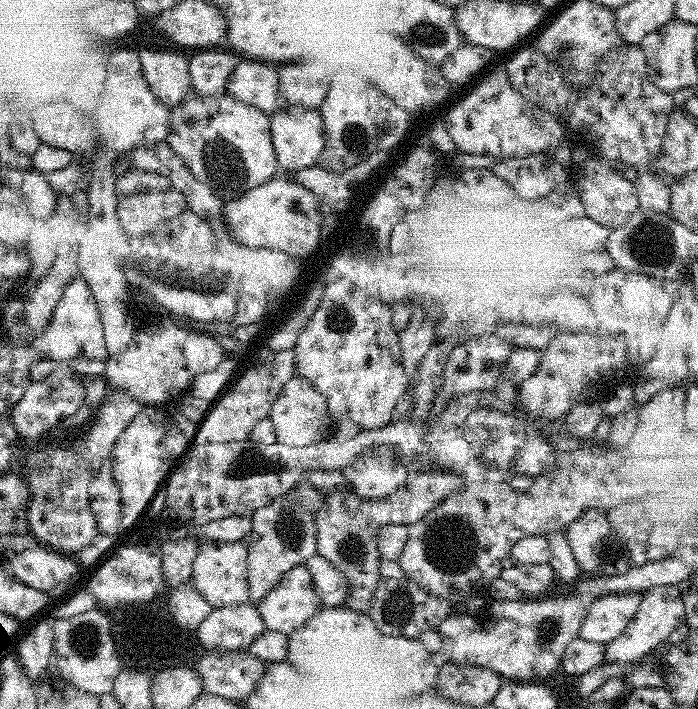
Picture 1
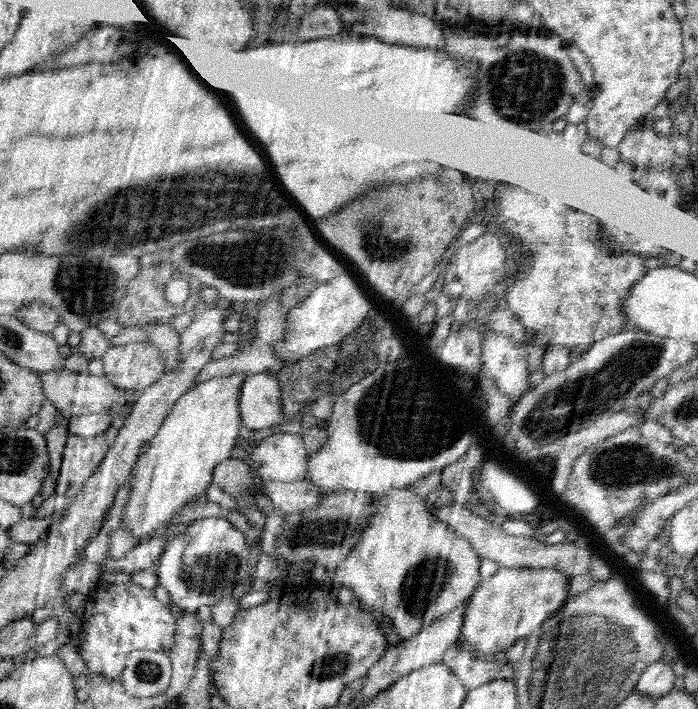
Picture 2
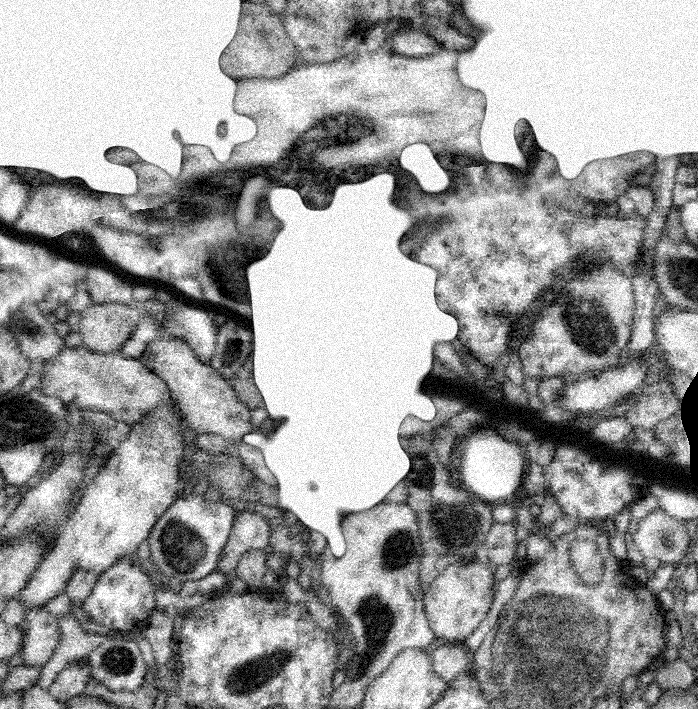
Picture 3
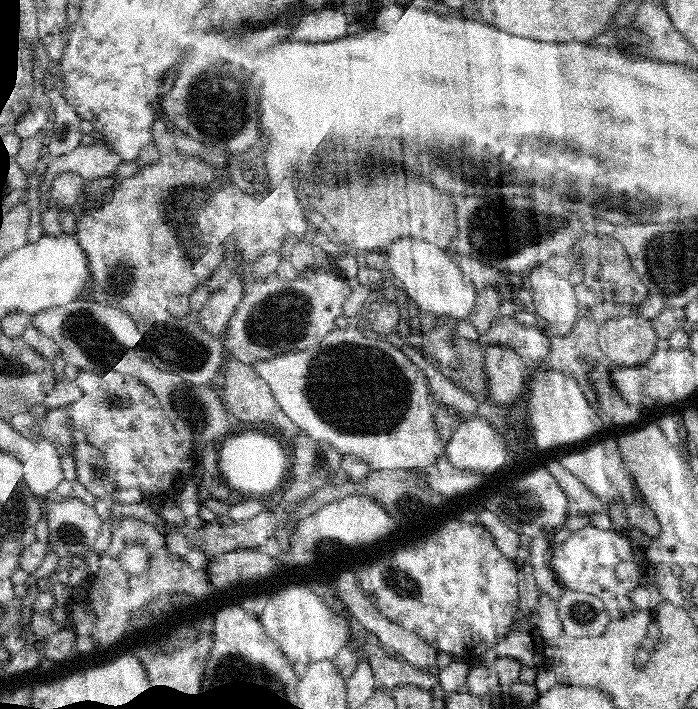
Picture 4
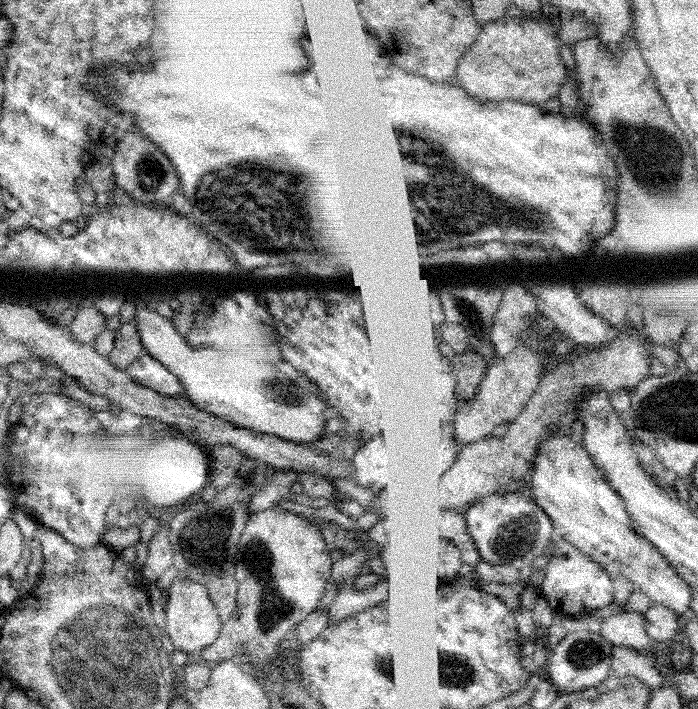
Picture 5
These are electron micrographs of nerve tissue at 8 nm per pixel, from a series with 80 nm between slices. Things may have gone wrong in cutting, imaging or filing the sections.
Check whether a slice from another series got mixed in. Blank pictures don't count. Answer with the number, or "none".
1

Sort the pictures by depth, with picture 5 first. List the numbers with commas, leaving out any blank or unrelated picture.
5, 3, 4, 2

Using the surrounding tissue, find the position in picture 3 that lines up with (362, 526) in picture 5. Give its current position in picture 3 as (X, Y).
(291, 531)

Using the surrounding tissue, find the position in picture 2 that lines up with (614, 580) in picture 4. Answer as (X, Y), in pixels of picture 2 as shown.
(115, 635)

